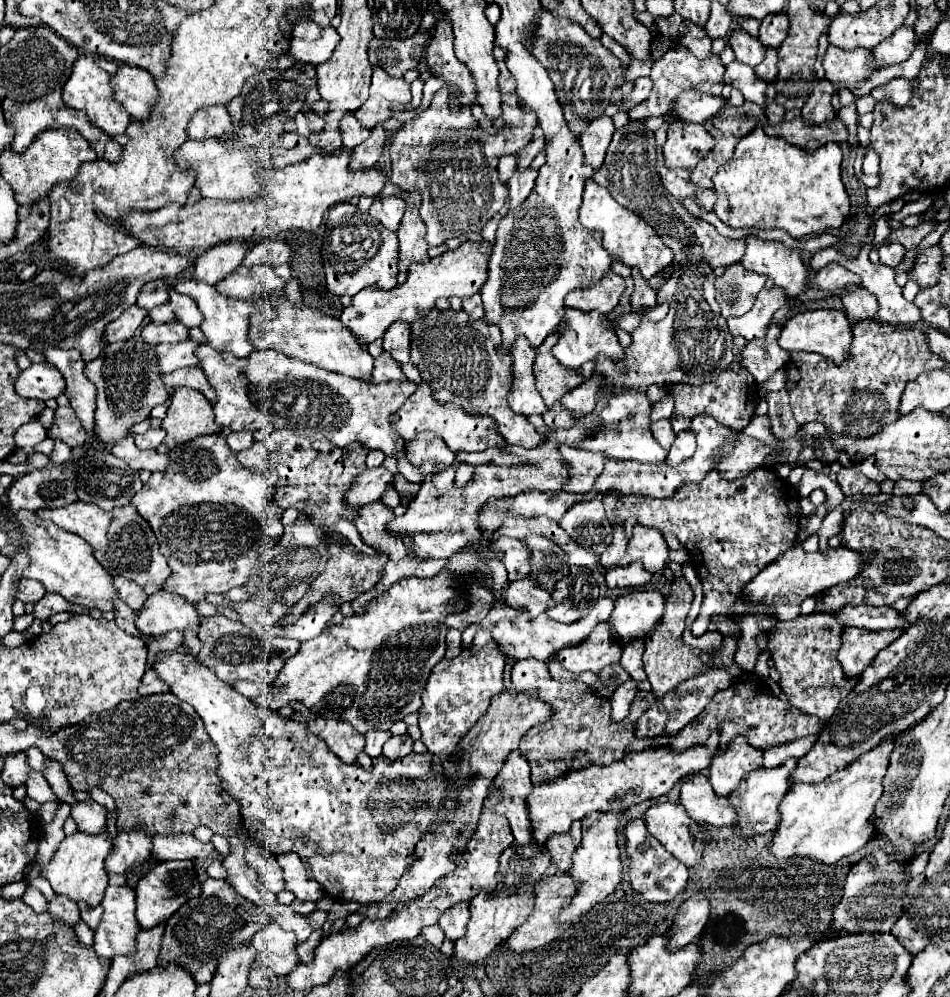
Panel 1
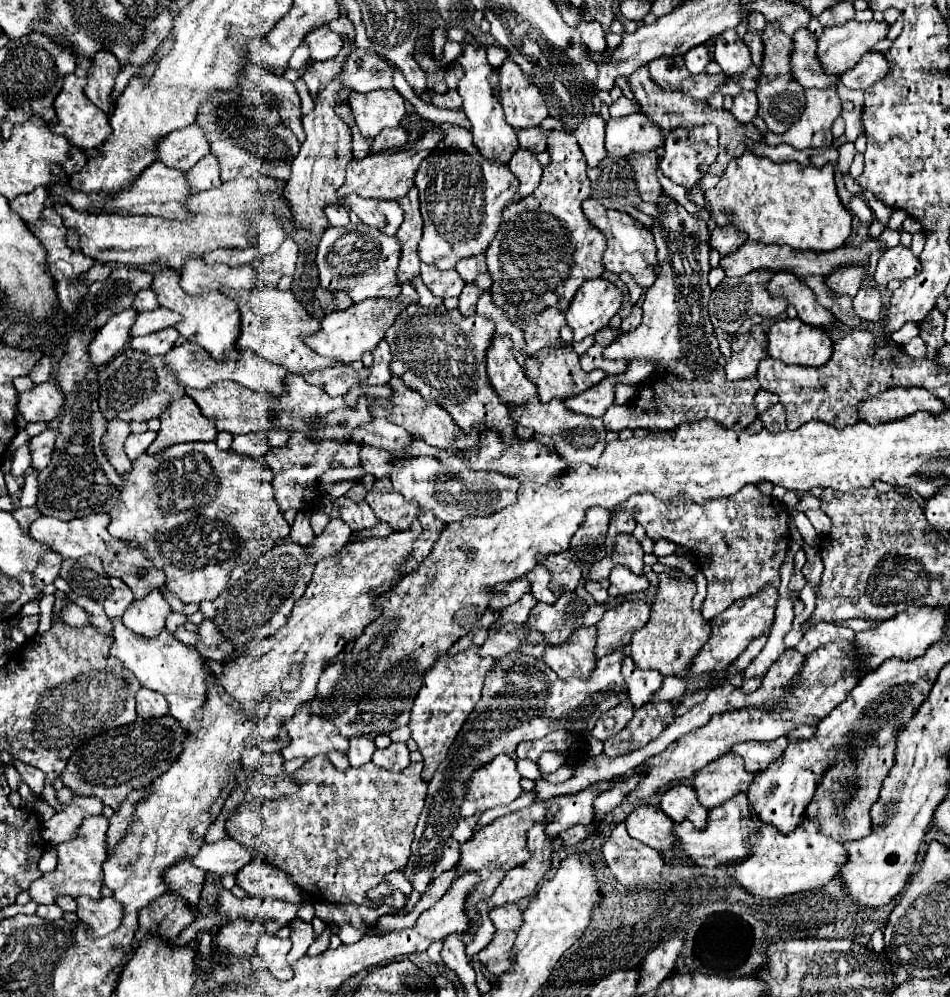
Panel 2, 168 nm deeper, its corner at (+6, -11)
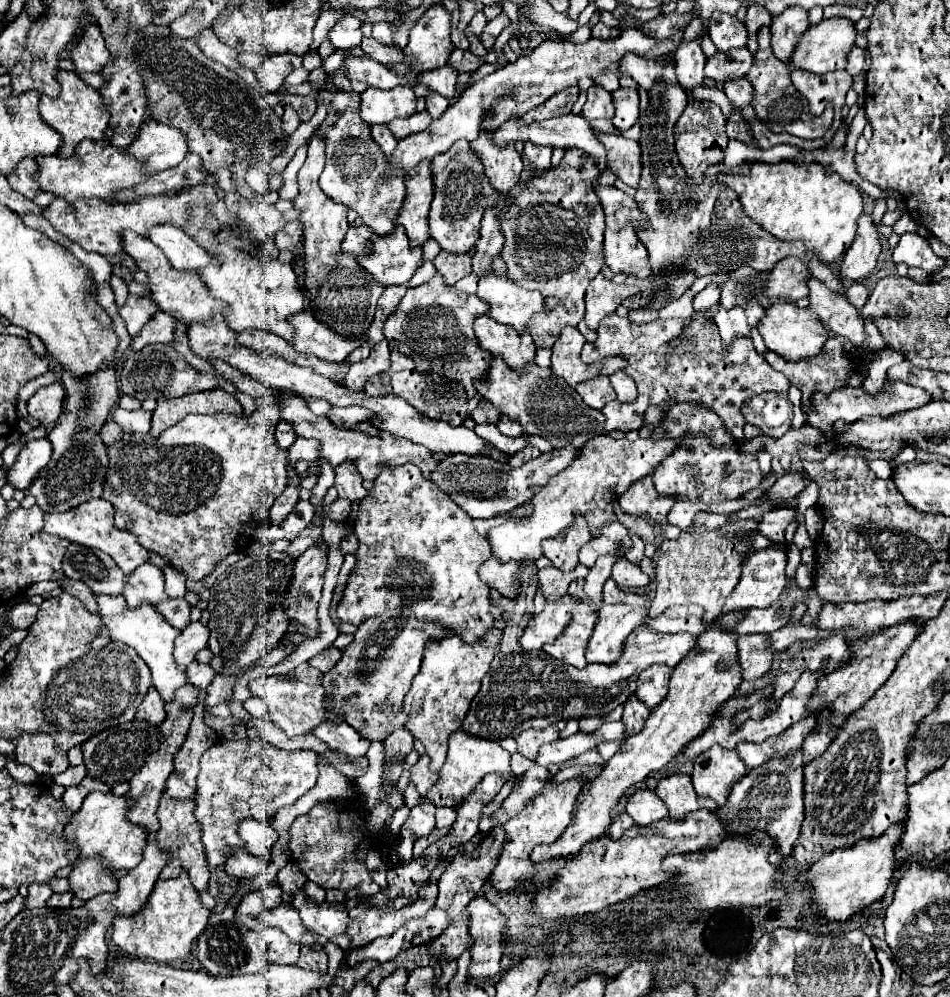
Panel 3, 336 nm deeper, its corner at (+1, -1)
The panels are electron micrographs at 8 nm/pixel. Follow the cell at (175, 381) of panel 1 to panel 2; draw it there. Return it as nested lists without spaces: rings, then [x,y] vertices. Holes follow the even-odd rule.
[[[229,381],[229,385],[213,385],[213,389],[187,389],[187,395],[195,399],[195,403],[201,407],[201,413],[207,417],[213,417],[217,421],[219,431],[227,431],[231,435],[245,435],[251,431],[271,429],[269,415],[273,415],[273,407],[269,399],[273,399],[269,393],[257,393],[249,391],[243,385],[237,385]]]

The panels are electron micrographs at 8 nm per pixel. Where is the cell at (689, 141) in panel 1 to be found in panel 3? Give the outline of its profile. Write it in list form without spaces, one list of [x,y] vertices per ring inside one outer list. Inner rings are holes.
[[[688,101],[684,113],[680,115],[674,127],[674,139],[676,139],[674,147],[676,147],[678,161],[690,179],[702,181],[706,175],[706,169],[722,161],[724,149],[728,145],[724,125],[726,125],[726,117],[718,105],[714,105],[712,101]]]

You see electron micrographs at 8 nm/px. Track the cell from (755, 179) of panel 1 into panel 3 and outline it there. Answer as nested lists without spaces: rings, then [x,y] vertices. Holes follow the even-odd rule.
[[[750,161],[746,167],[748,173],[718,173],[716,179],[738,193],[744,213],[754,223],[778,239],[802,241],[824,263],[842,257],[856,237],[856,221],[864,211],[858,187],[844,181],[838,173],[828,173],[820,163]]]

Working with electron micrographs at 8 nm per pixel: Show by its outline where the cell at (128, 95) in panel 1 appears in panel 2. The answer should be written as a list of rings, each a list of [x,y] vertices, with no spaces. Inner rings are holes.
[[[101,51],[101,55],[93,59],[93,65],[87,71],[87,85],[83,91],[101,111],[109,111],[111,107],[109,99],[119,69],[121,65],[113,59],[113,55],[109,55],[109,51]]]

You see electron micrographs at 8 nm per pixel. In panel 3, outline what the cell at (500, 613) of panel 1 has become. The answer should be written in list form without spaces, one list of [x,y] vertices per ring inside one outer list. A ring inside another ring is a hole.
[[[578,565],[578,567],[572,569],[570,573],[562,573],[562,571],[556,569],[556,567],[538,569],[538,571],[536,571],[536,577],[538,577],[536,589],[544,595],[546,603],[556,603],[560,597],[566,595],[566,589],[568,589],[570,581],[574,581],[574,579],[584,579],[588,571],[590,571],[590,569],[584,567],[584,565]]]

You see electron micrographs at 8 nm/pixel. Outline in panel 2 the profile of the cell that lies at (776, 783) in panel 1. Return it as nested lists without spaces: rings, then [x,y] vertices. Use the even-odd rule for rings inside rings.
[[[745,793],[735,795],[725,805],[709,811],[705,829],[695,829],[691,823],[675,825],[673,833],[677,835],[677,843],[673,845],[669,859],[673,859],[673,865],[705,865],[705,867],[717,867],[717,865],[723,865],[729,861],[733,863],[733,861],[745,859],[747,853],[751,853],[749,835],[753,831],[757,831],[757,827],[761,827],[761,823],[757,819],[749,817],[747,795]],[[677,847],[681,851],[675,851]]]

